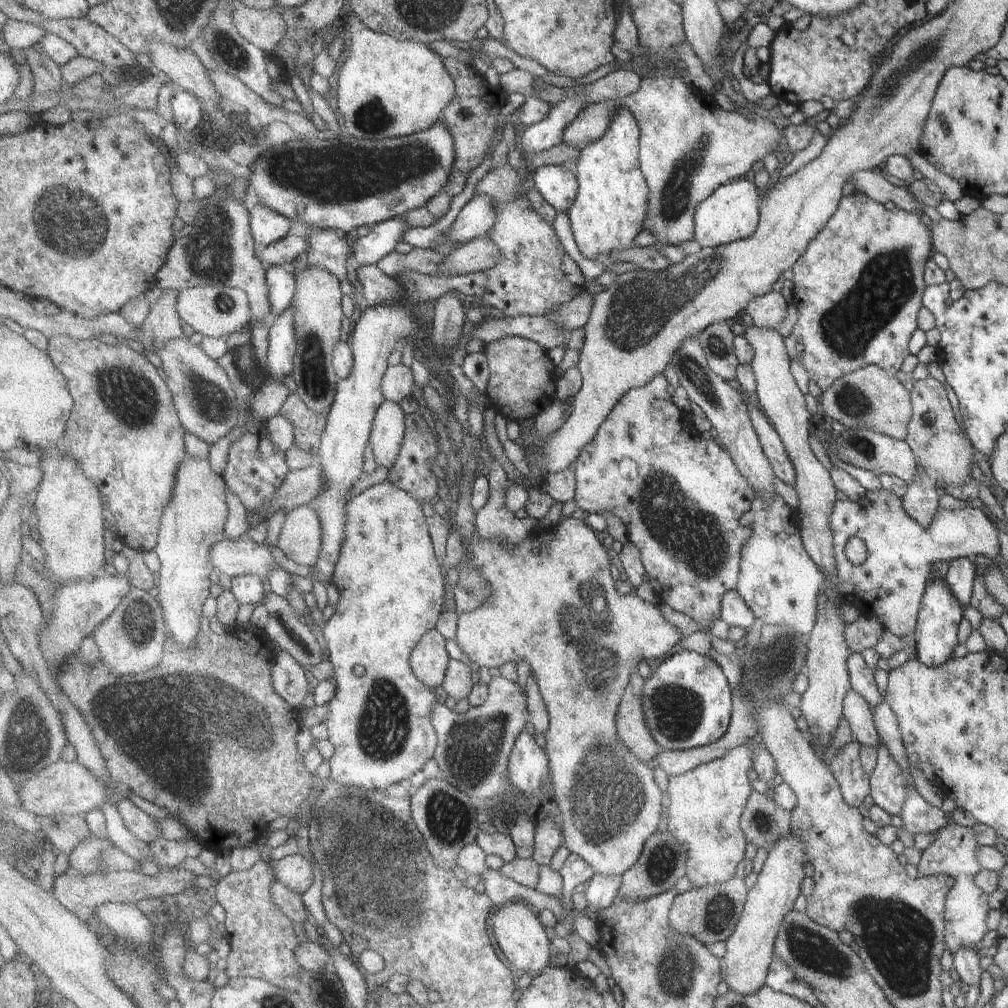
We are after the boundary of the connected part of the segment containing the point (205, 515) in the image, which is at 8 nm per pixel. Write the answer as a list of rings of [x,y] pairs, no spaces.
[[[187,454],[187,460],[177,470],[177,488],[173,490],[173,500],[163,512],[158,534],[158,546],[154,552],[161,566],[157,579],[157,598],[163,607],[167,629],[179,646],[193,646],[201,634],[201,618],[205,602],[210,598],[211,572],[215,572],[211,562],[211,548],[225,539],[225,528],[230,514],[228,485],[223,475],[217,474],[209,460],[197,460]]]

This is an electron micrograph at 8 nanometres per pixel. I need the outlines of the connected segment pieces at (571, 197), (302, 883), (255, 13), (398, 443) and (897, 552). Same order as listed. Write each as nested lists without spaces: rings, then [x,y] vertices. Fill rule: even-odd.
[[[563,165],[532,170],[529,172],[529,182],[556,212],[569,213],[580,192],[577,176]]]
[[[295,853],[272,863],[275,878],[298,895],[303,895],[314,884],[314,869],[306,857]]]
[[[241,5],[233,14],[241,36],[267,53],[275,52],[287,32],[280,9],[260,10]]]
[[[386,401],[377,412],[370,438],[375,462],[389,469],[395,464],[405,438],[405,412],[397,402]]]
[[[887,490],[867,491],[859,500],[836,500],[829,514],[829,530],[831,530],[831,548],[835,560],[835,578],[837,578],[837,600],[840,603],[850,603],[859,609],[863,616],[875,616],[875,622],[881,624],[884,632],[889,632],[897,638],[907,636],[915,631],[919,604],[925,584],[930,577],[931,566],[935,562],[948,562],[957,558],[985,556],[995,561],[999,548],[997,546],[997,531],[992,522],[975,508],[937,508],[933,519],[927,528],[921,528],[903,510],[900,498]],[[858,538],[866,548],[865,560],[855,566],[851,564],[844,553],[847,540]]]

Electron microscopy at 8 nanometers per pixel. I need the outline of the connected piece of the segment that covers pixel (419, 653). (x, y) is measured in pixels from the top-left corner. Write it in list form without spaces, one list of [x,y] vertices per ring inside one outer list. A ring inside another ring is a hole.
[[[432,629],[413,650],[411,665],[417,678],[421,678],[430,688],[441,691],[451,662],[445,638]]]

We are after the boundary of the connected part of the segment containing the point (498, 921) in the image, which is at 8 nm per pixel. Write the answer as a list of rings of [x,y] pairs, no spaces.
[[[521,900],[513,901],[500,909],[494,909],[489,923],[502,952],[514,969],[529,973],[548,968],[549,958],[555,953],[555,948],[547,938],[547,930],[543,928],[541,920],[529,910],[528,904]]]

